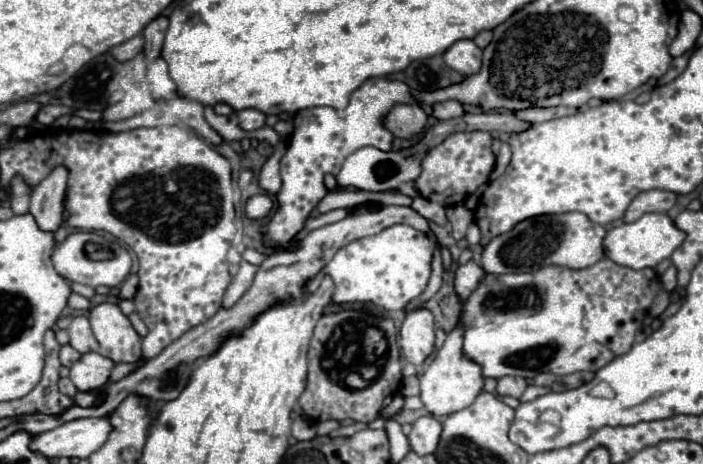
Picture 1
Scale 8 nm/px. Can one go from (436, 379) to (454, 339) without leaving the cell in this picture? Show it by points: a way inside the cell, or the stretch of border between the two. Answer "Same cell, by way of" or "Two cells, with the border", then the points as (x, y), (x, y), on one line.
Same cell, by way of (445, 359)

